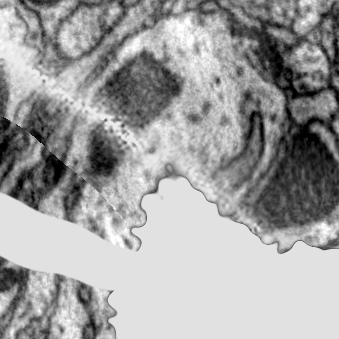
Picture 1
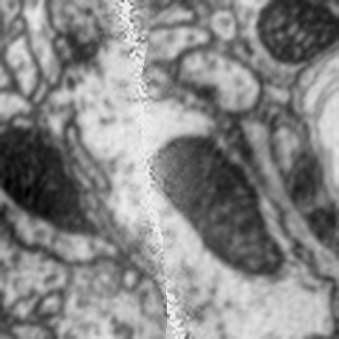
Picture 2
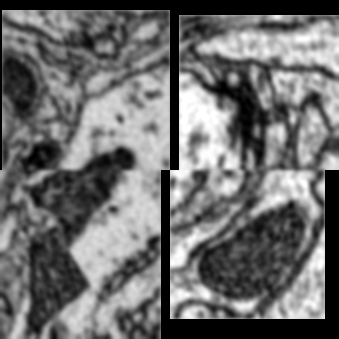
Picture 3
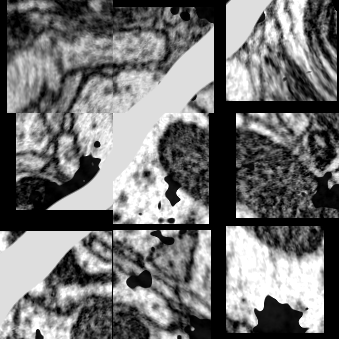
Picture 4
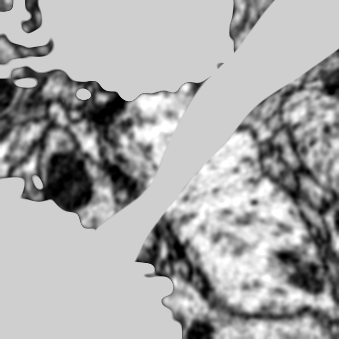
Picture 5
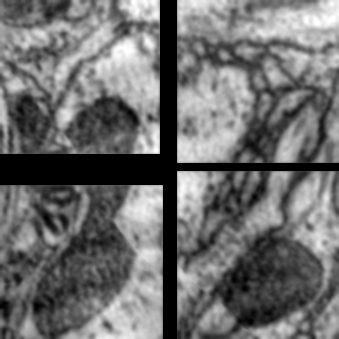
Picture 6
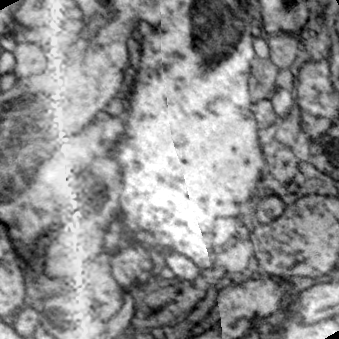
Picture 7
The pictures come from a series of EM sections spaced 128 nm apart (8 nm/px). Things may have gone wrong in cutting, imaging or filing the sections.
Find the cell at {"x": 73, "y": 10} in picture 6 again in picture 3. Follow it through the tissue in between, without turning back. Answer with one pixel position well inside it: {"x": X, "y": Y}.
{"x": 107, "y": 47}

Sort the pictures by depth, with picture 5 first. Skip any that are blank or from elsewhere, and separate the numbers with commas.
5, 7, 3, 6, 4, 2, 1

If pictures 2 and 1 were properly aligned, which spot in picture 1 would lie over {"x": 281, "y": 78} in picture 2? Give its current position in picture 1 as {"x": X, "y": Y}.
{"x": 52, "y": 26}

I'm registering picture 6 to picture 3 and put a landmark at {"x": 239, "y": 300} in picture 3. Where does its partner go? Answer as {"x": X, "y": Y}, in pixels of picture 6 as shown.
{"x": 270, "y": 324}

